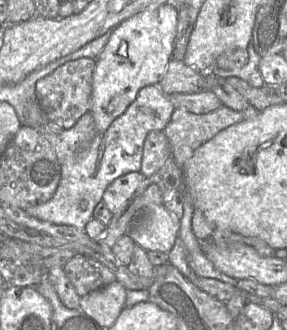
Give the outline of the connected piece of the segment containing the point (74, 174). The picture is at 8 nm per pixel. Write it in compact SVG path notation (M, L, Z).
M159 85L141 88L136 99L104 132L97 131L90 111L82 115L69 129L59 134L43 127L37 130L52 144L61 166L61 179L53 197L41 204L30 206L26 212L42 221L70 225L84 230L93 217L96 205L102 200L106 188L118 177L141 170L144 142L149 132L163 131L175 107Z

